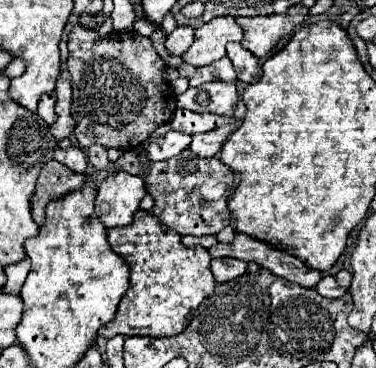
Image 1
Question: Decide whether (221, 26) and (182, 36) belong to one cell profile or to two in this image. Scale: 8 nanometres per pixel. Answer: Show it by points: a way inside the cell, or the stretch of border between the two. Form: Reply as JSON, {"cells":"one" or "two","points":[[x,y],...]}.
{"cells":"two","points":[[182,57],[189,50],[189,47],[191,47],[191,45],[193,44],[194,34],[196,30]]}

